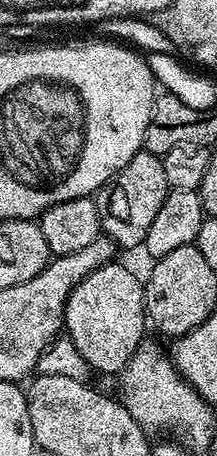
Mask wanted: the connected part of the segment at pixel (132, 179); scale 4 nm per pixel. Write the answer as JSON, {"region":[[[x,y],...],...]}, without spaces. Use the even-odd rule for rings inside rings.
{"region":[[[142,149],[106,186],[101,187],[95,195],[99,208],[99,220],[104,237],[109,238],[118,248],[125,246],[133,250],[142,245],[151,229],[151,223],[163,208],[163,200],[167,200],[170,189],[167,184],[167,175],[163,172],[160,154],[152,154],[150,150]]]}

